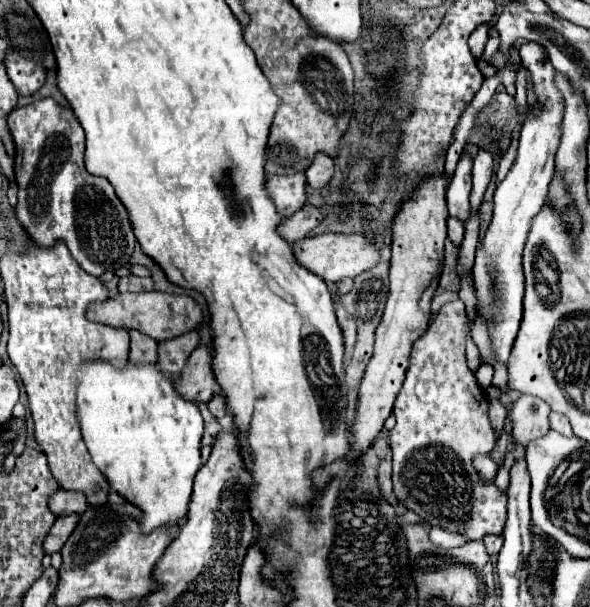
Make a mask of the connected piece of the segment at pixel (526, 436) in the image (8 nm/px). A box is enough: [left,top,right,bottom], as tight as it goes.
[509,396,551,448]

